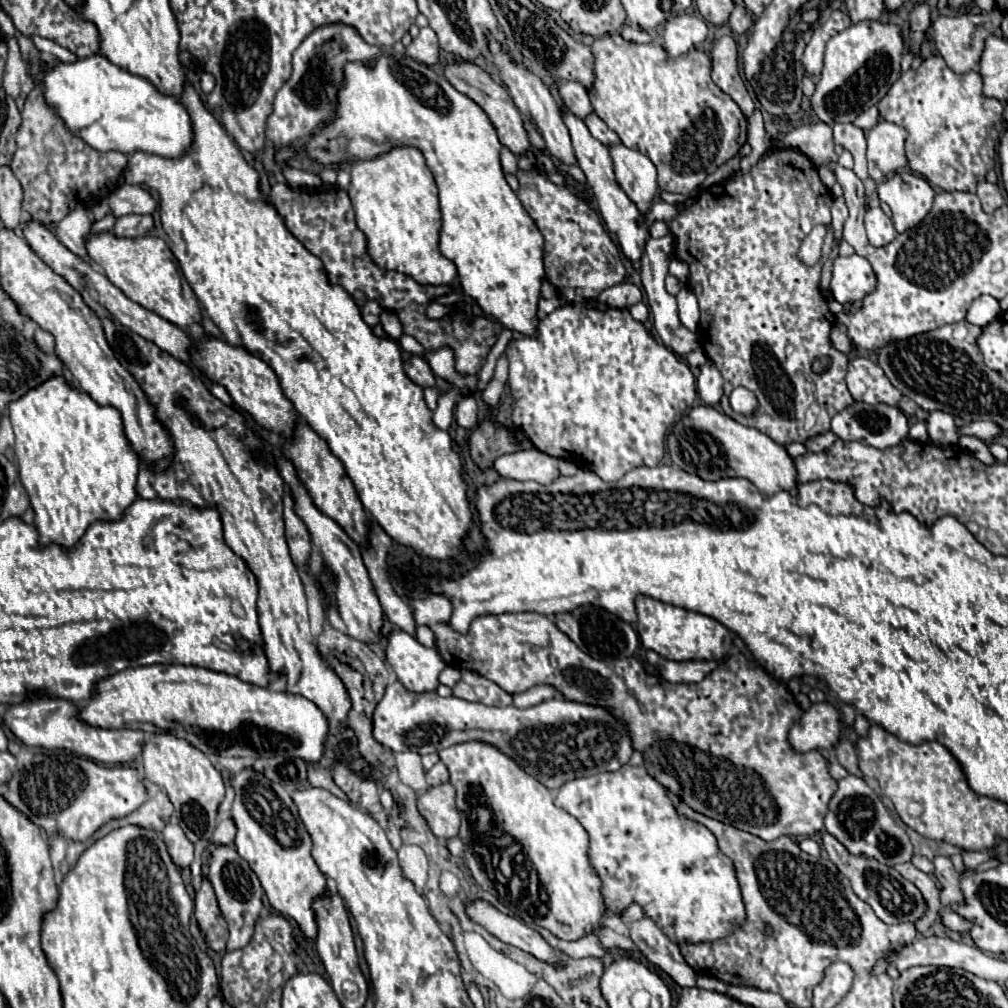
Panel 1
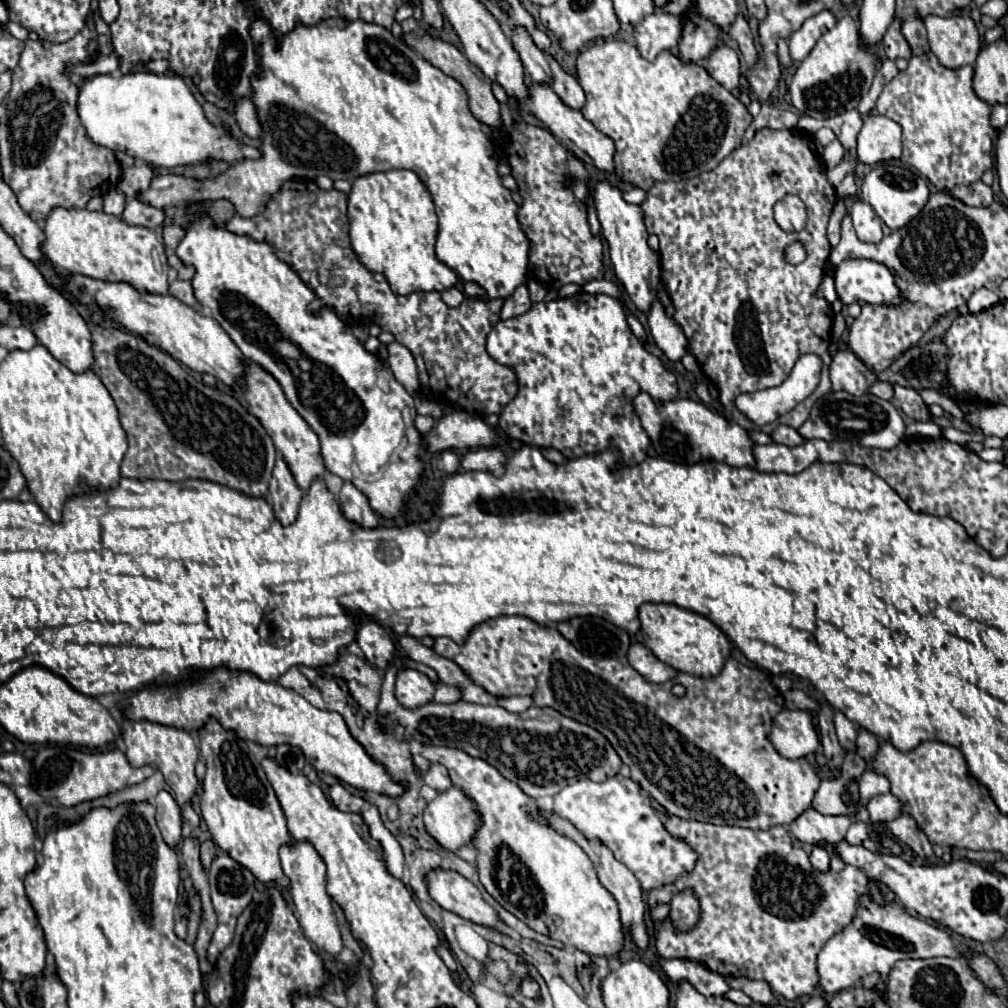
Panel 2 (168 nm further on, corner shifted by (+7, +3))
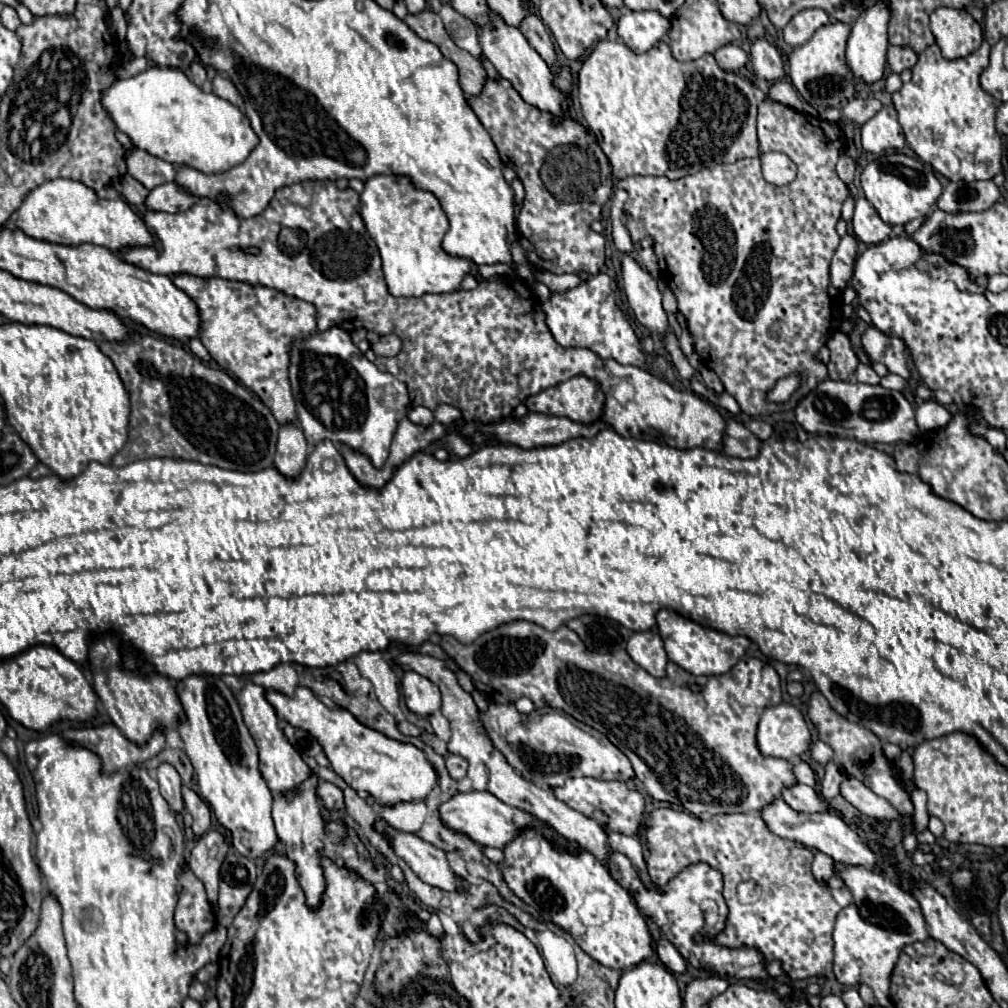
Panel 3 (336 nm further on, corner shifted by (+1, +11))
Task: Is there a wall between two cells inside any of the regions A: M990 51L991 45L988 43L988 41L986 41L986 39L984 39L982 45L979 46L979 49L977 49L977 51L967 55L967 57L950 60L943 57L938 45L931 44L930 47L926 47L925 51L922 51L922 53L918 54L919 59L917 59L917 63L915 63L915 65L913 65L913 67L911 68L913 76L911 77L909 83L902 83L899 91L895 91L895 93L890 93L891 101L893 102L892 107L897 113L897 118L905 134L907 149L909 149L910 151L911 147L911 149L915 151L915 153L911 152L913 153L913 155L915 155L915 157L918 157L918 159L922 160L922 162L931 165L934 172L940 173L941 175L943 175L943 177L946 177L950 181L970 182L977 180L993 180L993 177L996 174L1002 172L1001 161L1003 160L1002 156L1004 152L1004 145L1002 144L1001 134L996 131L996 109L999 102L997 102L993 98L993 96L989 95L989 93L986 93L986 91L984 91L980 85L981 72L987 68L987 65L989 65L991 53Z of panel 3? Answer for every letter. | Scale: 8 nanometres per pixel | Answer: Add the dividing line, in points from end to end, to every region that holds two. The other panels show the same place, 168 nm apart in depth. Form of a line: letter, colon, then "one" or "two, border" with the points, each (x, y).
A: one

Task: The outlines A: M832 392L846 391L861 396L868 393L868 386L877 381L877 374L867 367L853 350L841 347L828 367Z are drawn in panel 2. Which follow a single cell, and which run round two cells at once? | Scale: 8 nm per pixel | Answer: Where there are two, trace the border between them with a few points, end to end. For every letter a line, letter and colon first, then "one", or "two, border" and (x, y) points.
A: one

